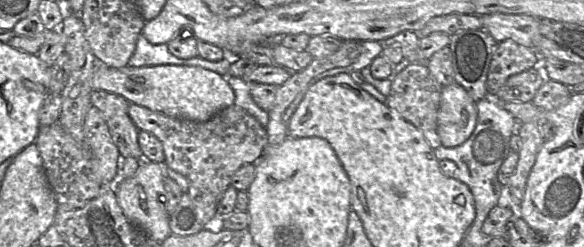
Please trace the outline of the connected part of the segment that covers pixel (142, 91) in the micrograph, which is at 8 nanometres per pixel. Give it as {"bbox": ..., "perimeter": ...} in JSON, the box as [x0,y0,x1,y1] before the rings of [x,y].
{"bbox":[91,58,235,122],"perimeter":[[[95,58],[91,86],[125,98],[152,111],[169,117],[204,122],[235,102],[235,95],[227,77],[202,68],[185,65],[157,65],[112,68]]]}

